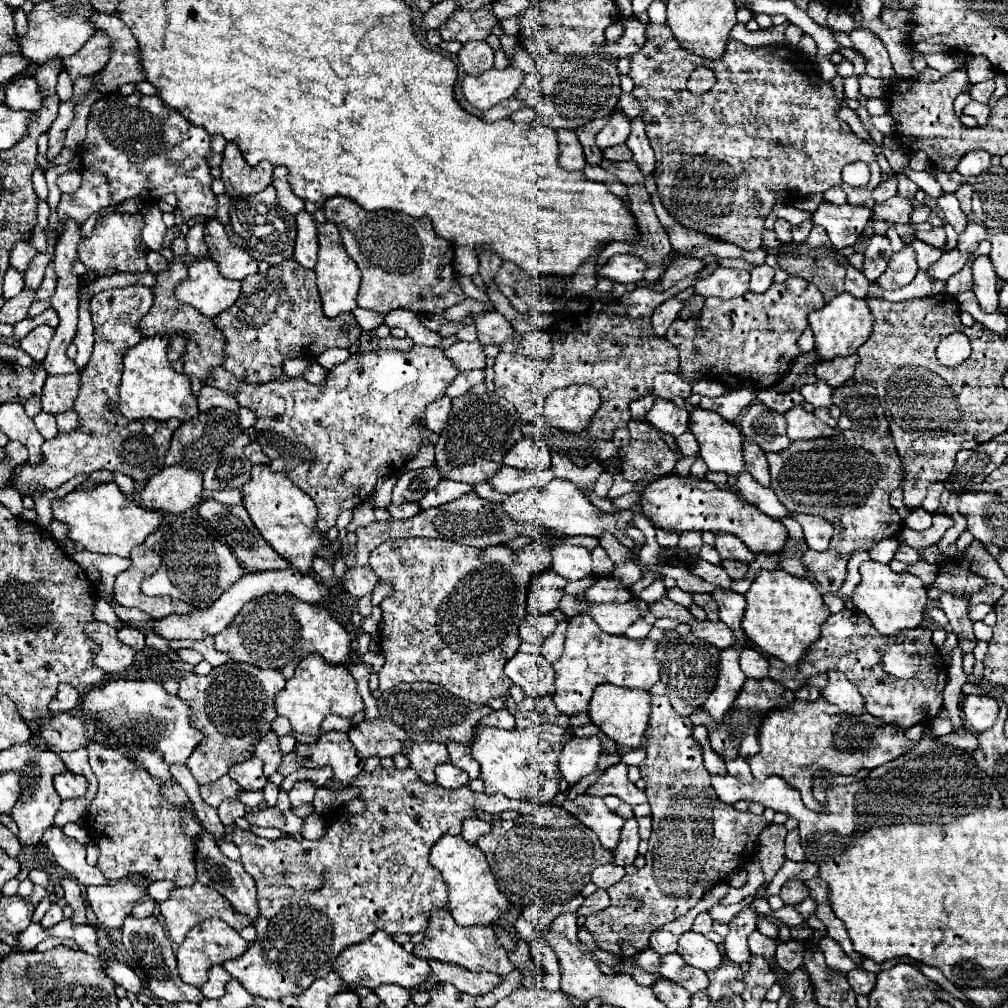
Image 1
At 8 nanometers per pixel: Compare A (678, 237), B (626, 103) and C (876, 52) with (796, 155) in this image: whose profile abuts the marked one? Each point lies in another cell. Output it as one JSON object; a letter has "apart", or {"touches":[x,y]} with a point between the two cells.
{"A":{"touches":[700,232]},"B":{"touches":[639,102]},"C":"apart"}

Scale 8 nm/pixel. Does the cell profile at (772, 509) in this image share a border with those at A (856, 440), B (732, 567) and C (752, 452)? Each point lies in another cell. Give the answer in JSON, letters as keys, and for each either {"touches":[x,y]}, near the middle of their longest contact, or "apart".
{"A":{"touches":[781,501]},"B":"apart","C":{"touches":[755,481]}}

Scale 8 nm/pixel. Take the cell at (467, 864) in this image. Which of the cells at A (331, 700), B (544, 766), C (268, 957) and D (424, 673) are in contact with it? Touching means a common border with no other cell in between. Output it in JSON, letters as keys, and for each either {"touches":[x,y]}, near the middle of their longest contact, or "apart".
{"A":"apart","B":"apart","C":{"touches":[436,868]},"D":"apart"}

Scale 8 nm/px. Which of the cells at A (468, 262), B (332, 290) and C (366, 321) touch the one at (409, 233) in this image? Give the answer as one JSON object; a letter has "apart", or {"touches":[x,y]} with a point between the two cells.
{"A":{"touches":[454,262]},"B":{"touches":[351,258]},"C":{"touches":[371,310]}}

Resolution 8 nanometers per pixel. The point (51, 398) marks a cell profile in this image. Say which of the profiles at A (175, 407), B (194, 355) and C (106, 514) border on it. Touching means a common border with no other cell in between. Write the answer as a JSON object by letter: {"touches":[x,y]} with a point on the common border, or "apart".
{"A":"apart","B":"apart","C":"apart"}

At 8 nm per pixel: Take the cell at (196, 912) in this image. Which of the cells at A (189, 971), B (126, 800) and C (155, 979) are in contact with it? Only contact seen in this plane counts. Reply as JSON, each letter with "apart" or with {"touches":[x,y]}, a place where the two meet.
{"A":{"touches":[207,919]},"B":{"touches":[186,886]},"C":{"touches":[165,931]}}

